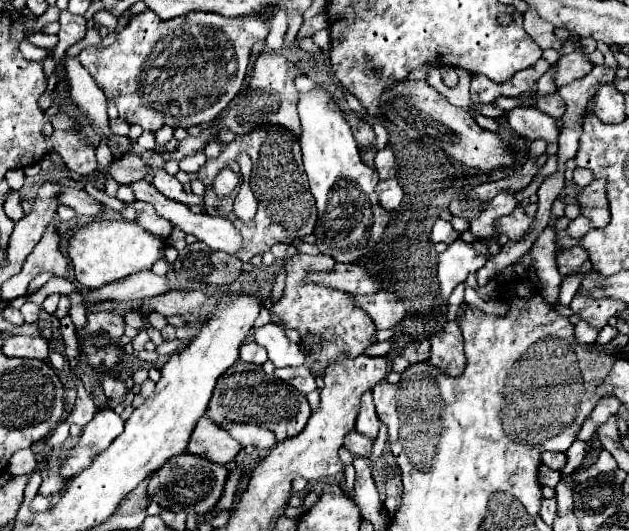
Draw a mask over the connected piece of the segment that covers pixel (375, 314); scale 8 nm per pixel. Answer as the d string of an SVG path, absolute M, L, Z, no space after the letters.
M387 291L375 295L355 295L355 301L379 329L389 329L407 317L405 305L397 299L397 295Z

